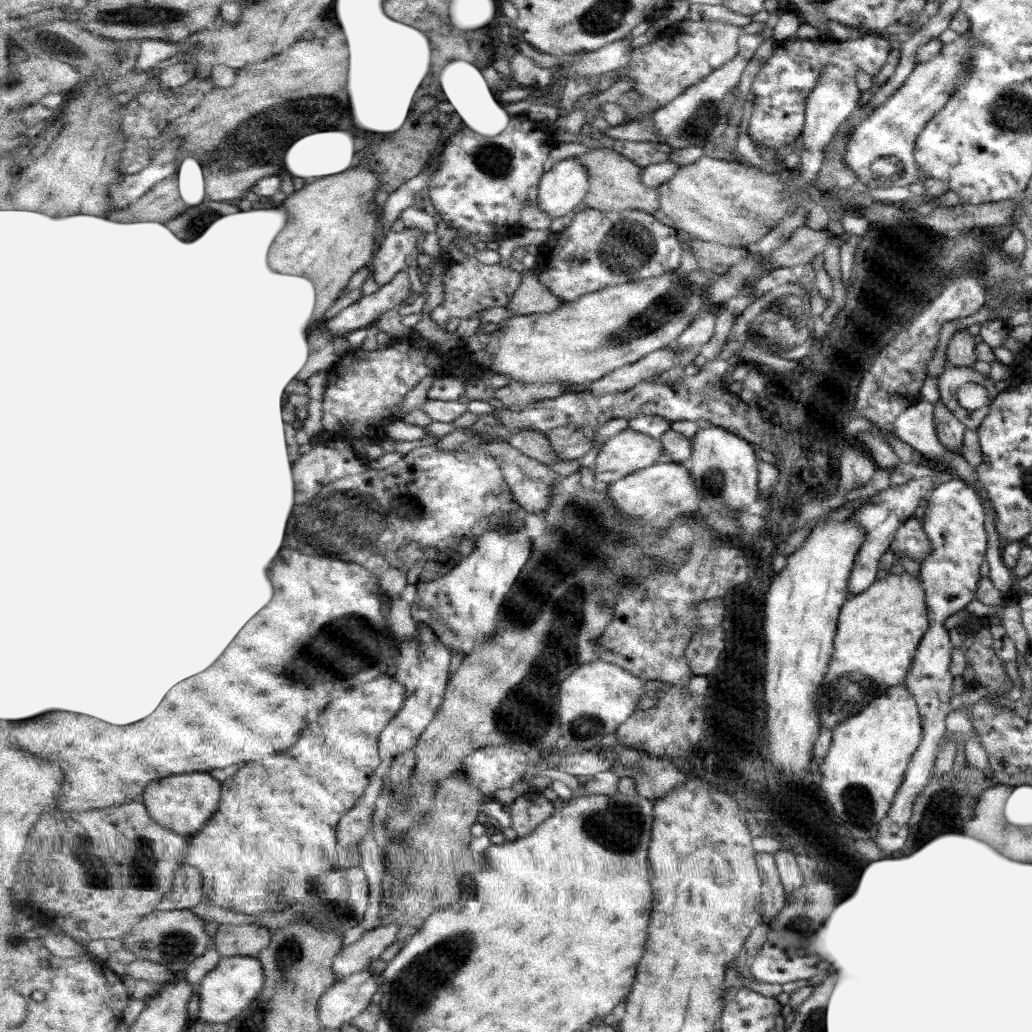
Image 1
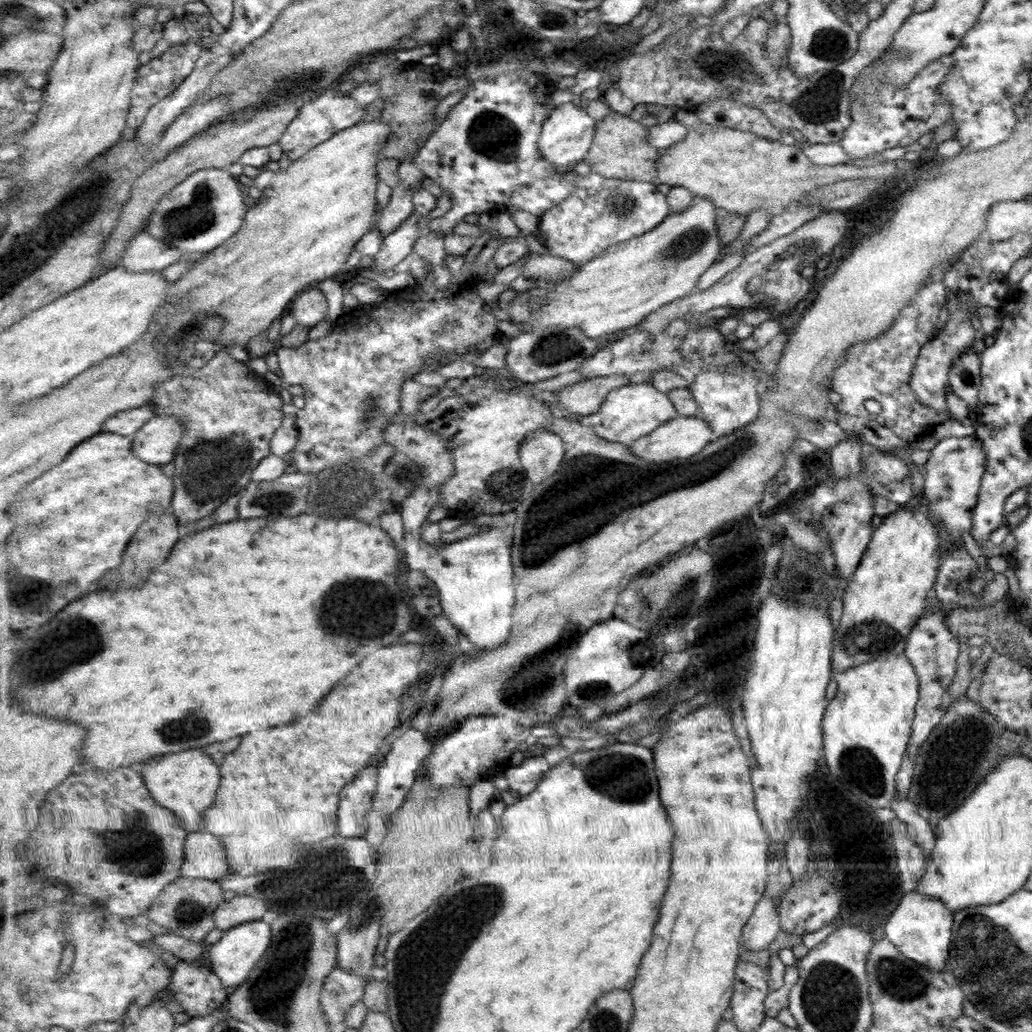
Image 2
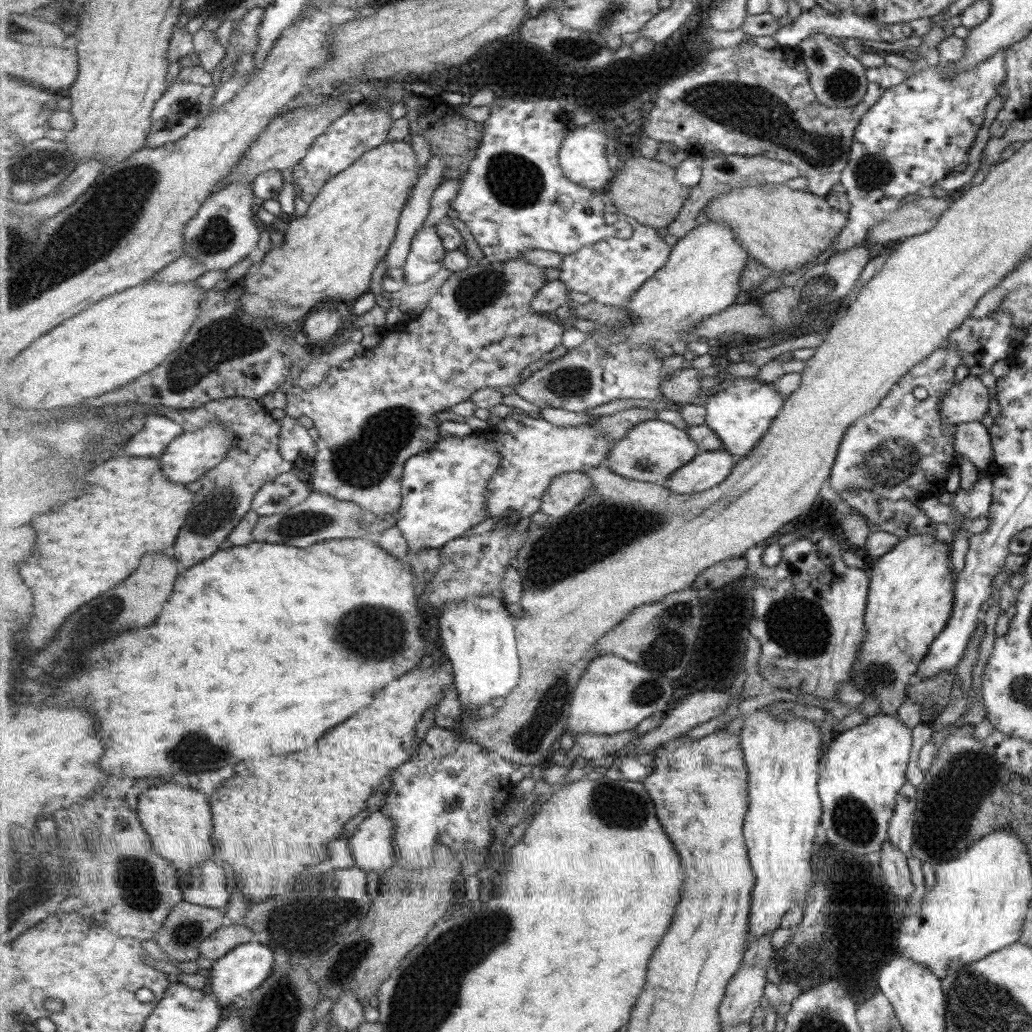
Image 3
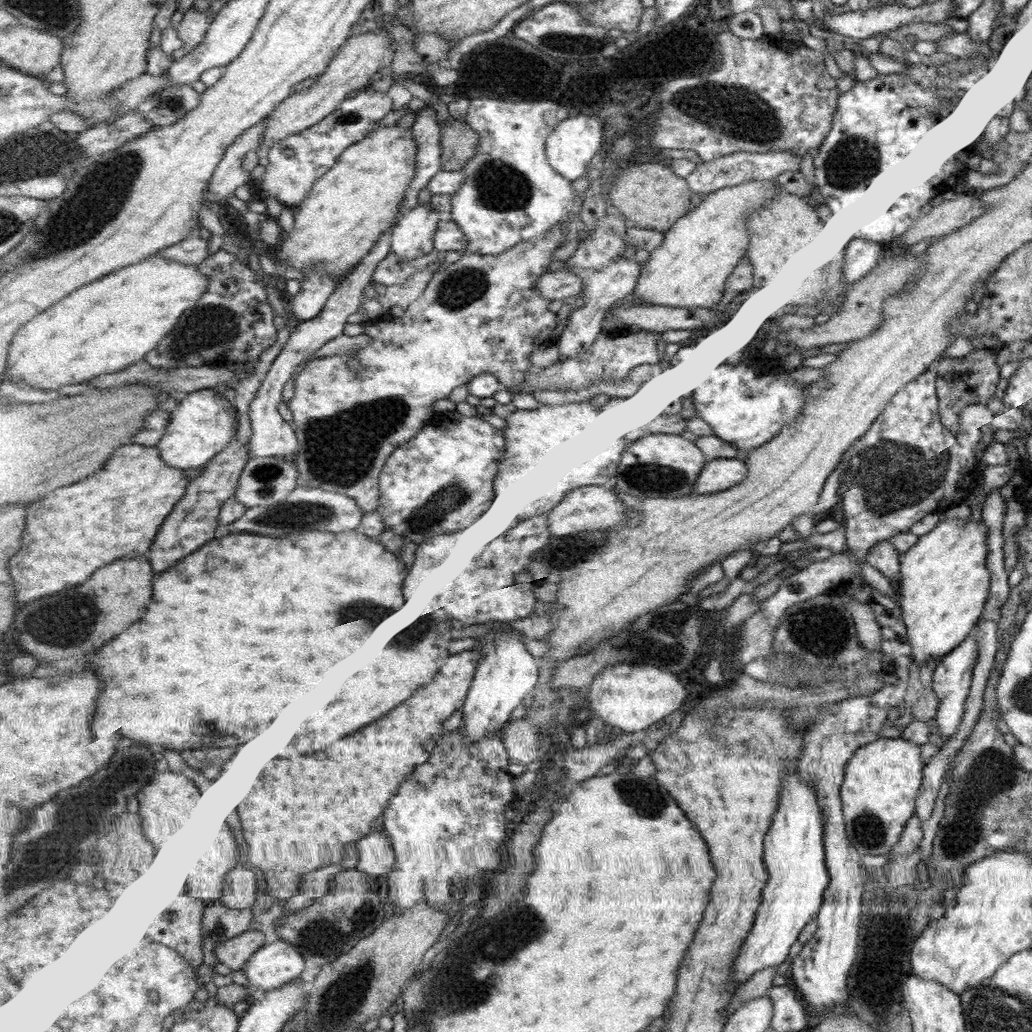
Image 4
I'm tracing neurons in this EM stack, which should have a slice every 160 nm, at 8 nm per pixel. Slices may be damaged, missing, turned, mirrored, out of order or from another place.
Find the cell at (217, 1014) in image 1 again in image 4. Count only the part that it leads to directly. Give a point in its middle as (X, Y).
(277, 963)

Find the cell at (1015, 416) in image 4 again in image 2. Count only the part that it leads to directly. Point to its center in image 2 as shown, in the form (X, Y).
(929, 380)

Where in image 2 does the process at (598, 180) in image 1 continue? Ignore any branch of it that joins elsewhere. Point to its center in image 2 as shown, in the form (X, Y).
(621, 152)

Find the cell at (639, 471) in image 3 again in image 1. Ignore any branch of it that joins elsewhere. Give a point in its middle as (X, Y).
(632, 451)

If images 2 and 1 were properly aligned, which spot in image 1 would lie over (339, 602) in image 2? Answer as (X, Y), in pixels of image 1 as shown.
(339, 633)

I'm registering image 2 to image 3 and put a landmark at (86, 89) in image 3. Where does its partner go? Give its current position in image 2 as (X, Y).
(72, 64)

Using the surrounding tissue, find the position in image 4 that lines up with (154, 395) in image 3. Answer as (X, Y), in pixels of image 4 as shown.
(130, 387)

